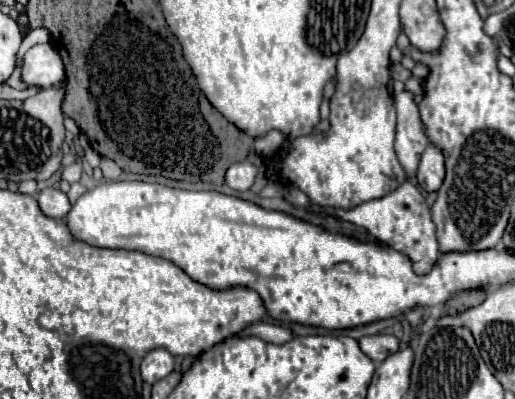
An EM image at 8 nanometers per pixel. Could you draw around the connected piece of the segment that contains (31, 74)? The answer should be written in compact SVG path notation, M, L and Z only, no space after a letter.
M37 44L27 50L21 66L21 80L27 86L49 88L65 80L61 56L51 44Z

